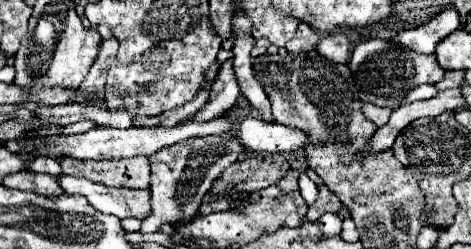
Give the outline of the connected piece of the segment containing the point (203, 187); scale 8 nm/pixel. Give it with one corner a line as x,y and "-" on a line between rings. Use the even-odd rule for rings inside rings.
208,135
194,137
182,143
164,147
150,155
150,191
152,191
152,215
142,221
142,233
154,233
162,223
188,221
196,215
198,203
210,191
212,181
220,173
236,163
244,153
244,145
234,135

